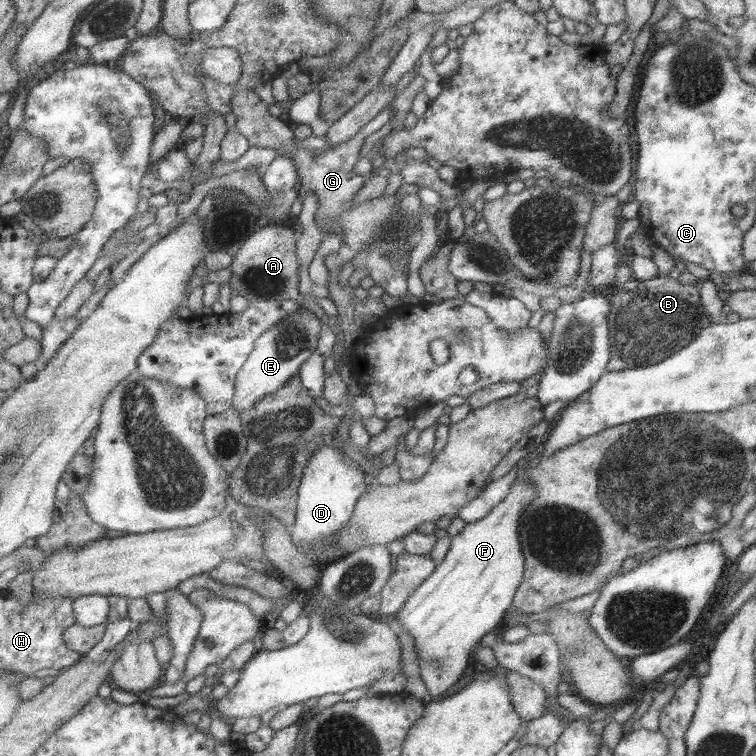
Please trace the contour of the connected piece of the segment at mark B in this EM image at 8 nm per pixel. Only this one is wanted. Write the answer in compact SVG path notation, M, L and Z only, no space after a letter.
M666 274L647 280L637 280L635 289L614 288L608 293L610 358L607 371L633 369L652 365L682 349L691 339L695 339L699 330L711 325L707 314L703 312L698 286L679 284Z

